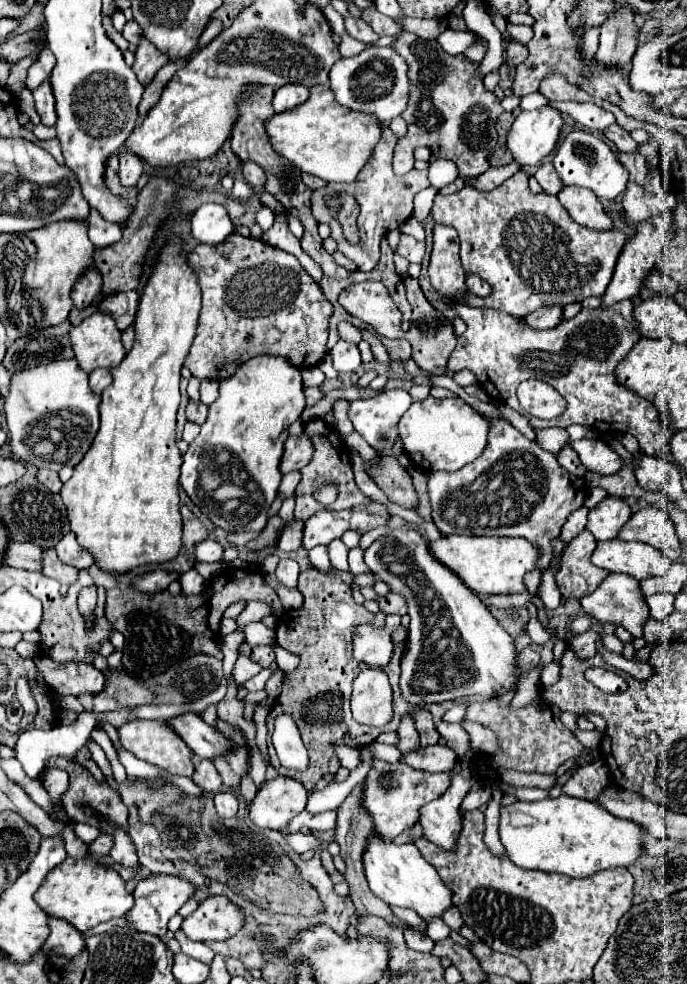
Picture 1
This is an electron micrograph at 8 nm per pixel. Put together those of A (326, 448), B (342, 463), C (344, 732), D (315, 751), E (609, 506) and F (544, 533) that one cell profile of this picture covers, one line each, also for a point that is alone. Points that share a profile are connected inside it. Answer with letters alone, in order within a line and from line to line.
A B
C D
E
F

